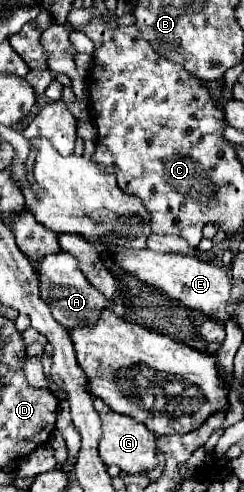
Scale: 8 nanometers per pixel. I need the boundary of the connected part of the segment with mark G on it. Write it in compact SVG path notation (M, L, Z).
M95 399L93 405L103 421L103 435L99 441L101 461L105 465L117 465L125 473L141 473L141 471L153 469L157 465L157 457L155 457L155 439L157 437L155 437L155 433L151 433L143 423L135 421L133 417L111 411L101 399Z

